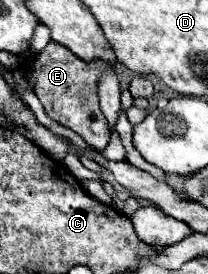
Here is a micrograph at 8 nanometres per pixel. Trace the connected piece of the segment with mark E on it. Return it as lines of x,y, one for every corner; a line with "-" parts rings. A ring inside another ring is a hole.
50,41
38,57
28,59
22,69
30,73
36,79
36,95
44,105
44,111
50,119
62,123
64,127
70,127
74,133
78,133
90,147
104,149
110,141
110,129
108,123
98,107
98,83
102,75
108,71
108,65
104,61
92,61
86,63
78,59
70,49
64,45
58,45

